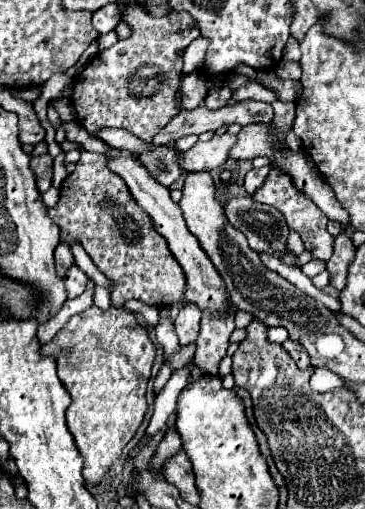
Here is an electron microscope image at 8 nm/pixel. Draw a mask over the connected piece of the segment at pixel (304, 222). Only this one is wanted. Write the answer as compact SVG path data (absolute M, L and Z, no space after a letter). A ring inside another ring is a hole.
M271 170L265 184L255 192L253 198L261 204L275 206L285 216L285 222L287 222L289 230L295 230L301 236L305 250L309 250L315 260L327 262L331 258L331 254L333 254L333 236L327 232L327 222L329 220L309 198L305 198L305 196L301 196L301 192L297 192L297 188L293 186L291 176L287 176L283 172L277 172L277 170Z

